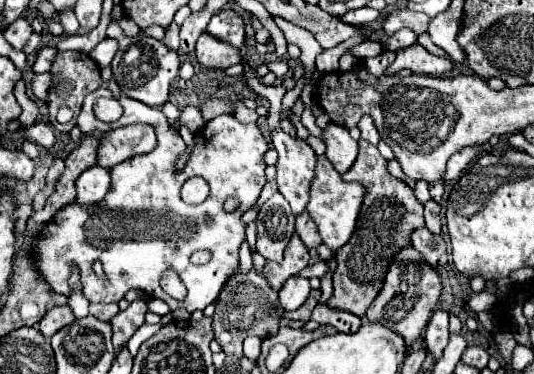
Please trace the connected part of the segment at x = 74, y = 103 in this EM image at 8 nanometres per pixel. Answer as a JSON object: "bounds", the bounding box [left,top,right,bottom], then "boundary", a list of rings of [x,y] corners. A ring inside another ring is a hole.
{"bounds":[47,50,121,132],"boundary":[[[69,50],[69,52],[57,52],[57,54],[55,54],[55,60],[53,60],[53,66],[51,66],[51,82],[53,82],[53,84],[51,84],[51,90],[49,90],[47,110],[49,110],[49,122],[51,122],[59,132],[69,132],[69,130],[77,124],[77,116],[79,116],[79,110],[81,110],[83,98],[85,98],[89,92],[105,86],[113,93],[114,97],[118,98],[121,95],[121,89],[115,80],[112,79],[105,82],[105,80],[101,78],[101,68],[99,68],[99,66],[91,60],[91,56],[85,54],[85,52],[73,52],[73,50]],[[63,106],[69,106],[69,108],[73,110],[73,118],[71,118],[71,122],[67,122],[67,124],[57,122],[57,112],[59,112],[59,108],[63,108]]]}

